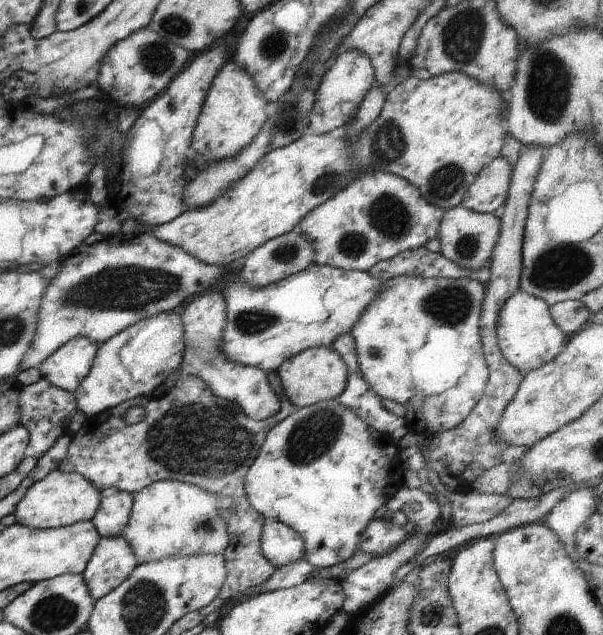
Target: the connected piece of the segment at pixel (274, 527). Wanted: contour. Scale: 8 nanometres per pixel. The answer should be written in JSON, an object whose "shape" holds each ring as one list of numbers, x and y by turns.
{"shape":[[265,519,260,536,260,547,264,557,274,568,301,560,304,554,302,538,282,522]]}

